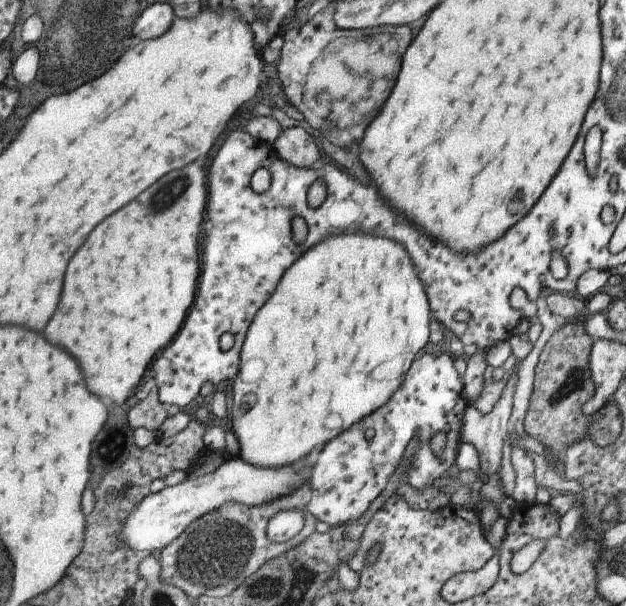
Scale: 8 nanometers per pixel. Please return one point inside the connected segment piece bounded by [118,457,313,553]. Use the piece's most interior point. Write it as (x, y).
(160, 518)

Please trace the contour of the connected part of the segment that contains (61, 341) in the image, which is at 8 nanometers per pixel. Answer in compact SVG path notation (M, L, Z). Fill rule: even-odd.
M190 164L178 172L170 172L166 174L162 180L158 180L158 184L152 184L146 192L142 192L142 196L138 196L138 200L134 200L132 204L128 204L126 208L118 210L116 214L108 216L104 220L104 228L102 224L98 224L94 228L94 232L90 232L88 240L84 242L84 246L72 256L68 270L66 270L66 278L64 278L64 290L62 290L62 298L60 304L54 312L54 316L50 318L44 336L46 340L50 340L52 344L64 346L80 364L82 364L82 372L86 376L86 384L88 388L100 396L100 398L112 398L116 404L124 404L130 396L131 388L137 388L146 368L152 364L152 360L156 358L156 354L160 352L165 346L168 346L172 339L178 334L180 328L186 320L186 314L190 310L195 301L194 294L196 294L196 280L198 280L198 244L200 244L200 230L202 230L202 222L204 222L204 210L208 202L208 176L202 170L200 164Z

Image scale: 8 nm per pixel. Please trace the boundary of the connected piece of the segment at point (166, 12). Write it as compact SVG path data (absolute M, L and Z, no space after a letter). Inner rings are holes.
M169 2L153 3L136 20L132 36L138 40L158 38L170 28L170 24L175 18L174 10Z

